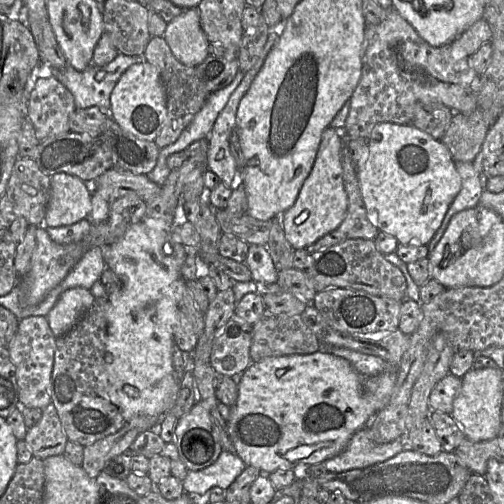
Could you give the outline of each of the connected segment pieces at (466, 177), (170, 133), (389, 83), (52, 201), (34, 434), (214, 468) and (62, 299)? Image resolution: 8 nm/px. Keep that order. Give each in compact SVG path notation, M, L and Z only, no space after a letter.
M455 161L454 164L461 177L461 189L451 203L440 227L427 244L429 254L441 239L452 216L460 211L476 207L482 191L486 189L481 187L479 172L474 168L472 162Z
M155 36L150 39L143 57L159 70L166 92L167 115L159 134L154 140L161 149L178 139L195 114L202 108L210 93L205 90L197 78L195 67L182 64L174 56L163 36Z
M393 7L386 9L386 18L380 24L365 27L361 77L350 97L342 136L346 139L368 140L373 127L378 123L411 124L418 102L439 102L455 113L472 113L479 92L479 75L470 67L468 58L454 59L451 52L451 44L430 46Z
M54 174L44 226L67 226L87 218L91 211L91 194L90 183L70 174Z
M52 402L42 410L39 422L27 429L24 441L33 457L41 460L64 453L68 438Z
M222 449L212 465L199 471L188 470L183 480L184 492L204 495L216 486L226 490L245 468L246 464L237 454Z
M74 287L64 291L47 315L56 338L70 331L95 301L89 289Z

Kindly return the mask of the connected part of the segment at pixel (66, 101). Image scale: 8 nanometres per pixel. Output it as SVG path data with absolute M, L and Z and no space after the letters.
M54 75L39 78L27 102L27 118L31 121L40 142L69 132L69 119L75 110L73 95Z

